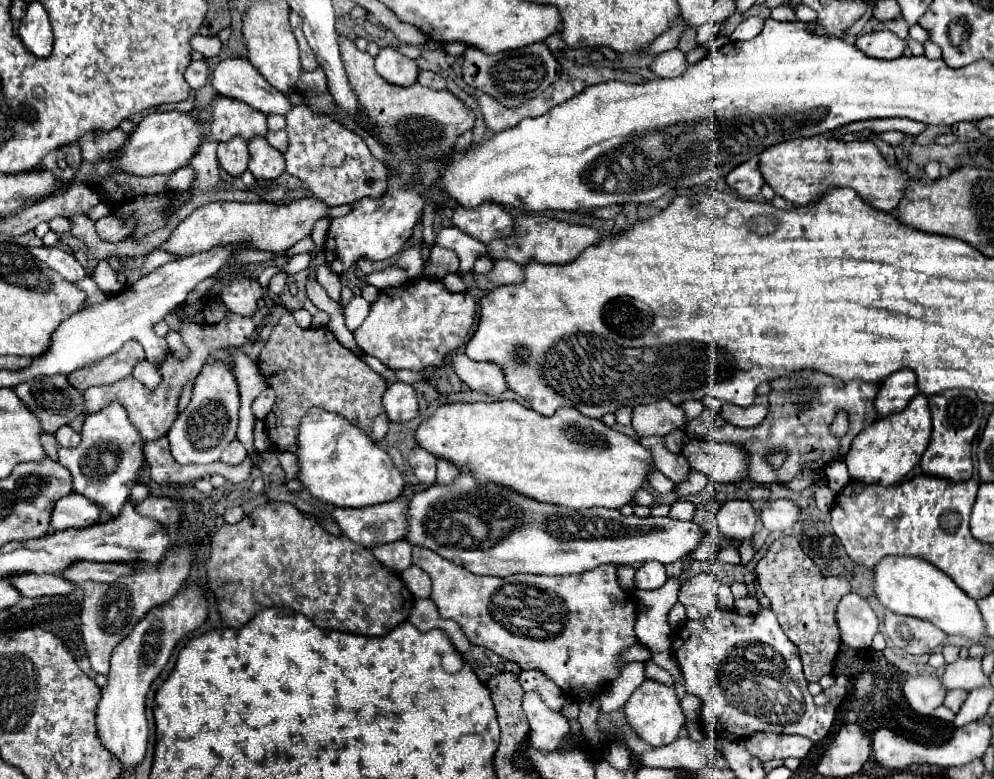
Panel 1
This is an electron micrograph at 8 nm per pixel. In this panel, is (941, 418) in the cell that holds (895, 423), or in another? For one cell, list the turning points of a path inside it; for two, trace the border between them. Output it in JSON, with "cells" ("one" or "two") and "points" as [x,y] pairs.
{"cells":"two","points":[[919,464],[921,457],[924,455],[924,452],[926,451],[928,444],[930,443],[932,433],[932,419],[927,397]]}

